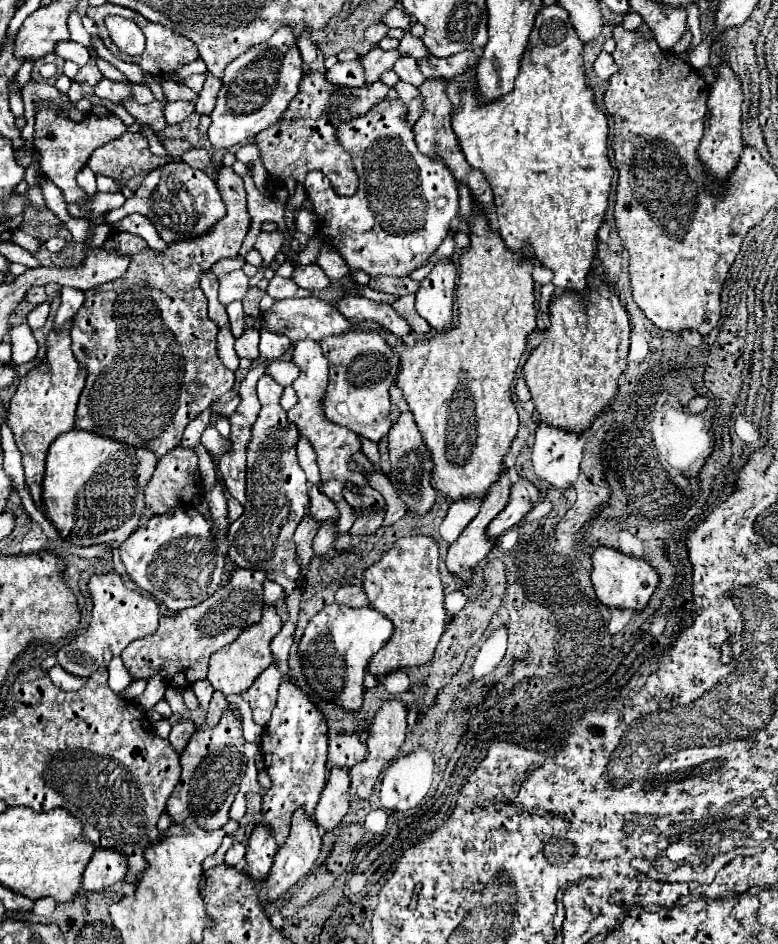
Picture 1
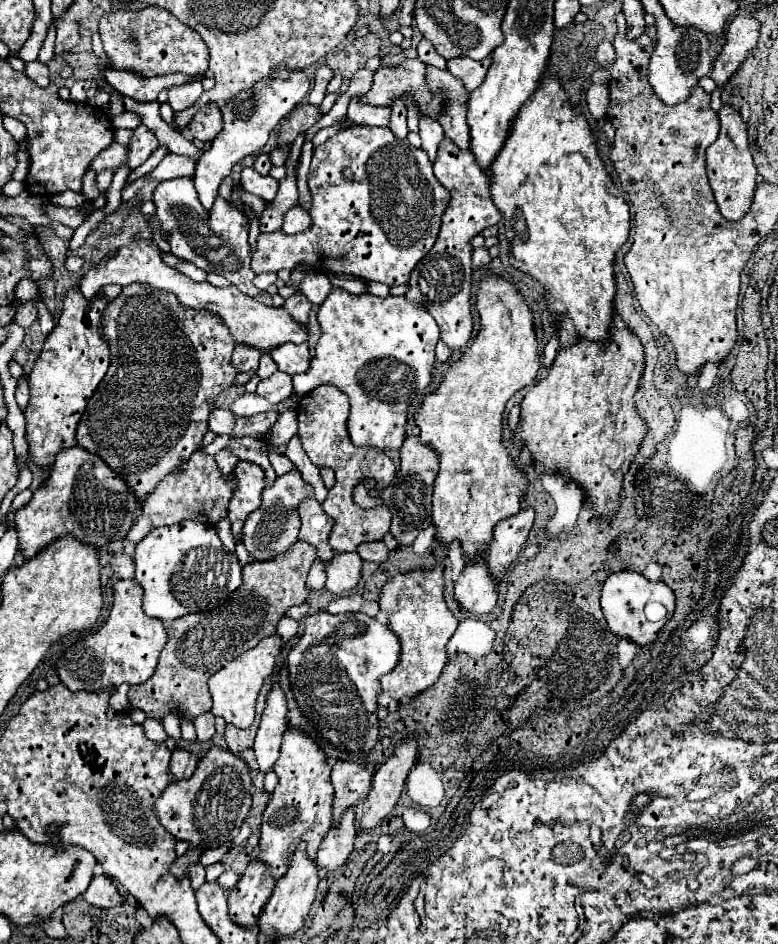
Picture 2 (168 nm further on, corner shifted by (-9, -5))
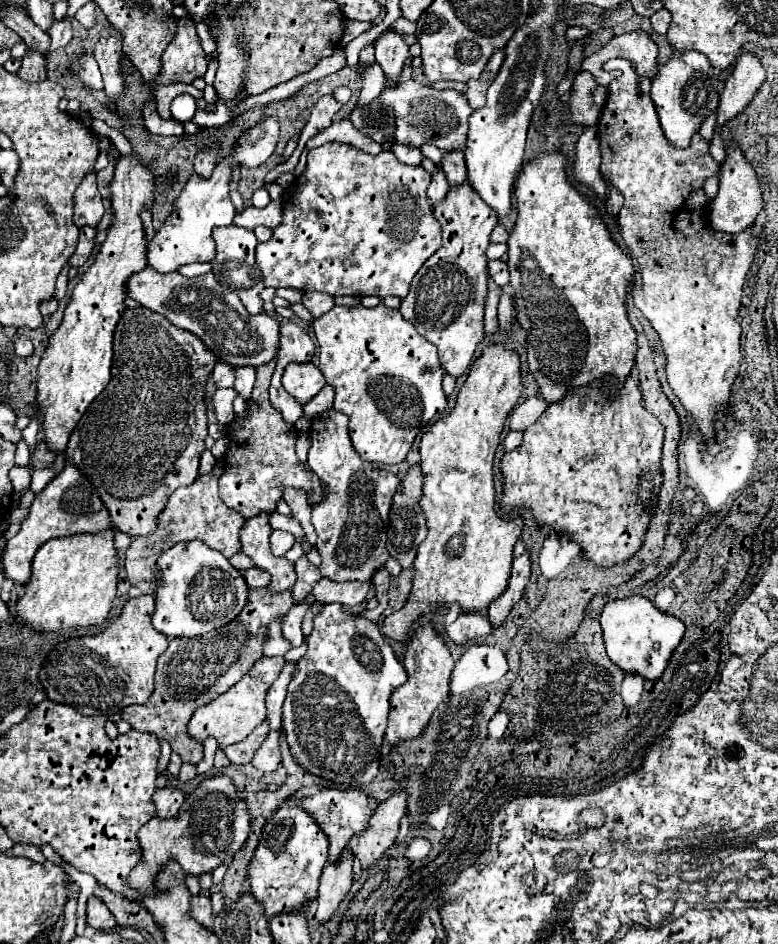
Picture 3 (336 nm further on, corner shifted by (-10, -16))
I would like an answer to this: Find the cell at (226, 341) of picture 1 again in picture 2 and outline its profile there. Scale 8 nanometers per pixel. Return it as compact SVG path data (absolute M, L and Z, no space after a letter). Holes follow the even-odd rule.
M177 177L163 181L153 195L153 203L157 207L155 219L161 221L161 231L169 235L171 253L191 261L203 271L213 271L223 275L229 283L237 285L237 289L249 297L259 295L259 289L253 285L253 269L251 269L251 247L247 241L249 221L247 217L233 209L223 197L217 197L213 209L207 213L197 199L197 191L193 187L193 179Z

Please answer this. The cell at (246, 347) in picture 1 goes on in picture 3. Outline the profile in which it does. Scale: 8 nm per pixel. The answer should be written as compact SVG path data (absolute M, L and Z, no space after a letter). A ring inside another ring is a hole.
M218 362L218 364L214 366L212 378L214 378L214 382L216 382L220 388L232 388L232 386L234 386L234 380L236 380L236 376L234 376L234 366L230 366L230 364L226 364L226 362Z

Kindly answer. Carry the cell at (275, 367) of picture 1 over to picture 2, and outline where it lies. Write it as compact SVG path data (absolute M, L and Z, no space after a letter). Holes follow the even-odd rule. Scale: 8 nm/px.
M333 289L327 301L317 311L317 321L321 325L321 337L315 347L315 357L307 373L293 377L295 393L306 395L323 384L339 387L351 403L351 413L347 419L347 429L353 445L375 447L375 449L399 449L405 441L405 423L413 399L423 397L427 387L433 383L435 367L435 345L439 341L439 327L429 311L415 301L399 297L373 297L369 293L353 295L343 289Z

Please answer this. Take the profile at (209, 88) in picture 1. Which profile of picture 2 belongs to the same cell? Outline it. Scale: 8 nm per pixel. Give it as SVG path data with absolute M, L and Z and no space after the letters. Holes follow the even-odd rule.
M205 105L205 107L201 107L193 115L193 119L191 119L191 123L187 127L189 127L191 135L195 139L199 139L201 143L213 141L221 133L221 129L223 129L221 109L217 105Z

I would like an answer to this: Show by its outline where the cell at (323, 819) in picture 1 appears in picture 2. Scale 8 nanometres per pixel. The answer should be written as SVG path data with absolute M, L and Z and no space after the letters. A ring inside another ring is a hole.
M353 809L345 811L345 817L341 819L339 825L333 825L327 837L323 839L319 853L317 853L317 867L321 875L335 873L345 861L349 859L349 853L353 851L353 843L357 837L357 827L355 827L355 813Z

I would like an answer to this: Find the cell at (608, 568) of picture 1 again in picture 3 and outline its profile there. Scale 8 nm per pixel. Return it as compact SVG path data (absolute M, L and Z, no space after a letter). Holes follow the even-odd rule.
M644 596L610 600L602 610L600 624L604 630L604 644L610 660L622 670L640 674L648 680L658 680L662 676L672 650L684 636L684 622L668 612L660 612Z

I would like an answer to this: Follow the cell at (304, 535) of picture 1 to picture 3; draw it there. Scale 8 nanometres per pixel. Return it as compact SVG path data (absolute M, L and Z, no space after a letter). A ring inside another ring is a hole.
M268 586L256 588L250 590L246 606L232 622L214 632L208 632L206 636L182 636L170 640L166 652L158 658L156 690L146 704L132 704L122 710L122 720L130 722L138 732L156 734L158 738L168 740L172 750L180 754L182 762L198 764L202 758L202 744L198 744L188 734L188 722L194 710L226 692L250 670L250 666L262 656L262 646L268 640L270 622L282 620L294 604L296 600L292 590L276 594Z

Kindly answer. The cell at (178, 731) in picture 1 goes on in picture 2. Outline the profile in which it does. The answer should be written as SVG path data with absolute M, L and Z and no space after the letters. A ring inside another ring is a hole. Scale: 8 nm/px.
M175 749L171 755L171 763L169 763L169 773L173 775L173 781L183 781L189 779L193 775L197 767L197 757L189 751L183 749Z

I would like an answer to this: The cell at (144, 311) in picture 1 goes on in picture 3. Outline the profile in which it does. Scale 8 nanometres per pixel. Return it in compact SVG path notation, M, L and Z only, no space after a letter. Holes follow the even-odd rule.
M136 306L136 308L128 308L114 332L114 360L112 360L112 380L106 386L106 390L102 390L102 394L94 400L94 404L90 404L86 416L76 424L68 448L66 448L66 456L68 462L72 462L82 474L86 474L86 478L96 486L96 490L100 492L106 508L110 510L110 518L114 520L114 526L120 528L122 532L126 532L128 536L138 536L138 534L150 534L156 528L156 516L158 512L166 506L166 500L170 498L170 494L174 490L178 490L180 486L188 486L198 478L198 462L200 462L200 454L204 452L204 438L208 436L208 416L206 416L206 380L212 376L212 368L218 362L218 358L214 356L212 350L206 348L206 344L194 336L192 332L186 332L182 328L176 328L174 324L170 324L162 314L152 312L150 308L144 306Z

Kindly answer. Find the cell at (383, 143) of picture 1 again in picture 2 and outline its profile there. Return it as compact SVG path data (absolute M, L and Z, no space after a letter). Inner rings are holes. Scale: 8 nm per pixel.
M355 125L341 129L337 135L313 149L307 181L313 197L309 209L311 227L297 235L285 235L283 231L261 233L255 243L251 269L255 273L277 273L281 269L293 271L295 267L305 265L315 269L315 273L327 271L333 275L351 275L365 281L379 281L389 287L407 285L413 265L417 265L435 245L441 215L449 205L449 193L433 175L433 165L427 153L397 139L387 127ZM343 169L353 171L353 181L345 181Z

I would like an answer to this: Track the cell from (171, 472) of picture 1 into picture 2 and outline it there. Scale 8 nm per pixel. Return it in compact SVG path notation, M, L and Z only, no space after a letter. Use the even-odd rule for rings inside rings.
M197 451L181 467L179 473L167 475L161 481L161 485L157 485L157 489L145 499L145 503L141 505L143 509L141 517L133 523L133 529L129 529L125 539L131 543L139 543L151 529L161 527L161 525L175 525L187 519L215 527L221 519L227 517L227 505L229 505L231 495L233 495L231 485L225 483L223 473L219 471L213 455L205 451Z

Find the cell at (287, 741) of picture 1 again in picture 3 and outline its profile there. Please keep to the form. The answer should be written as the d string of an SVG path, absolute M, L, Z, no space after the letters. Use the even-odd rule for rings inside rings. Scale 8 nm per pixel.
M302 798L284 800L264 824L262 838L250 860L248 884L252 896L264 904L266 916L302 910L304 902L318 896L318 880L328 860L328 840L310 812L298 806Z

